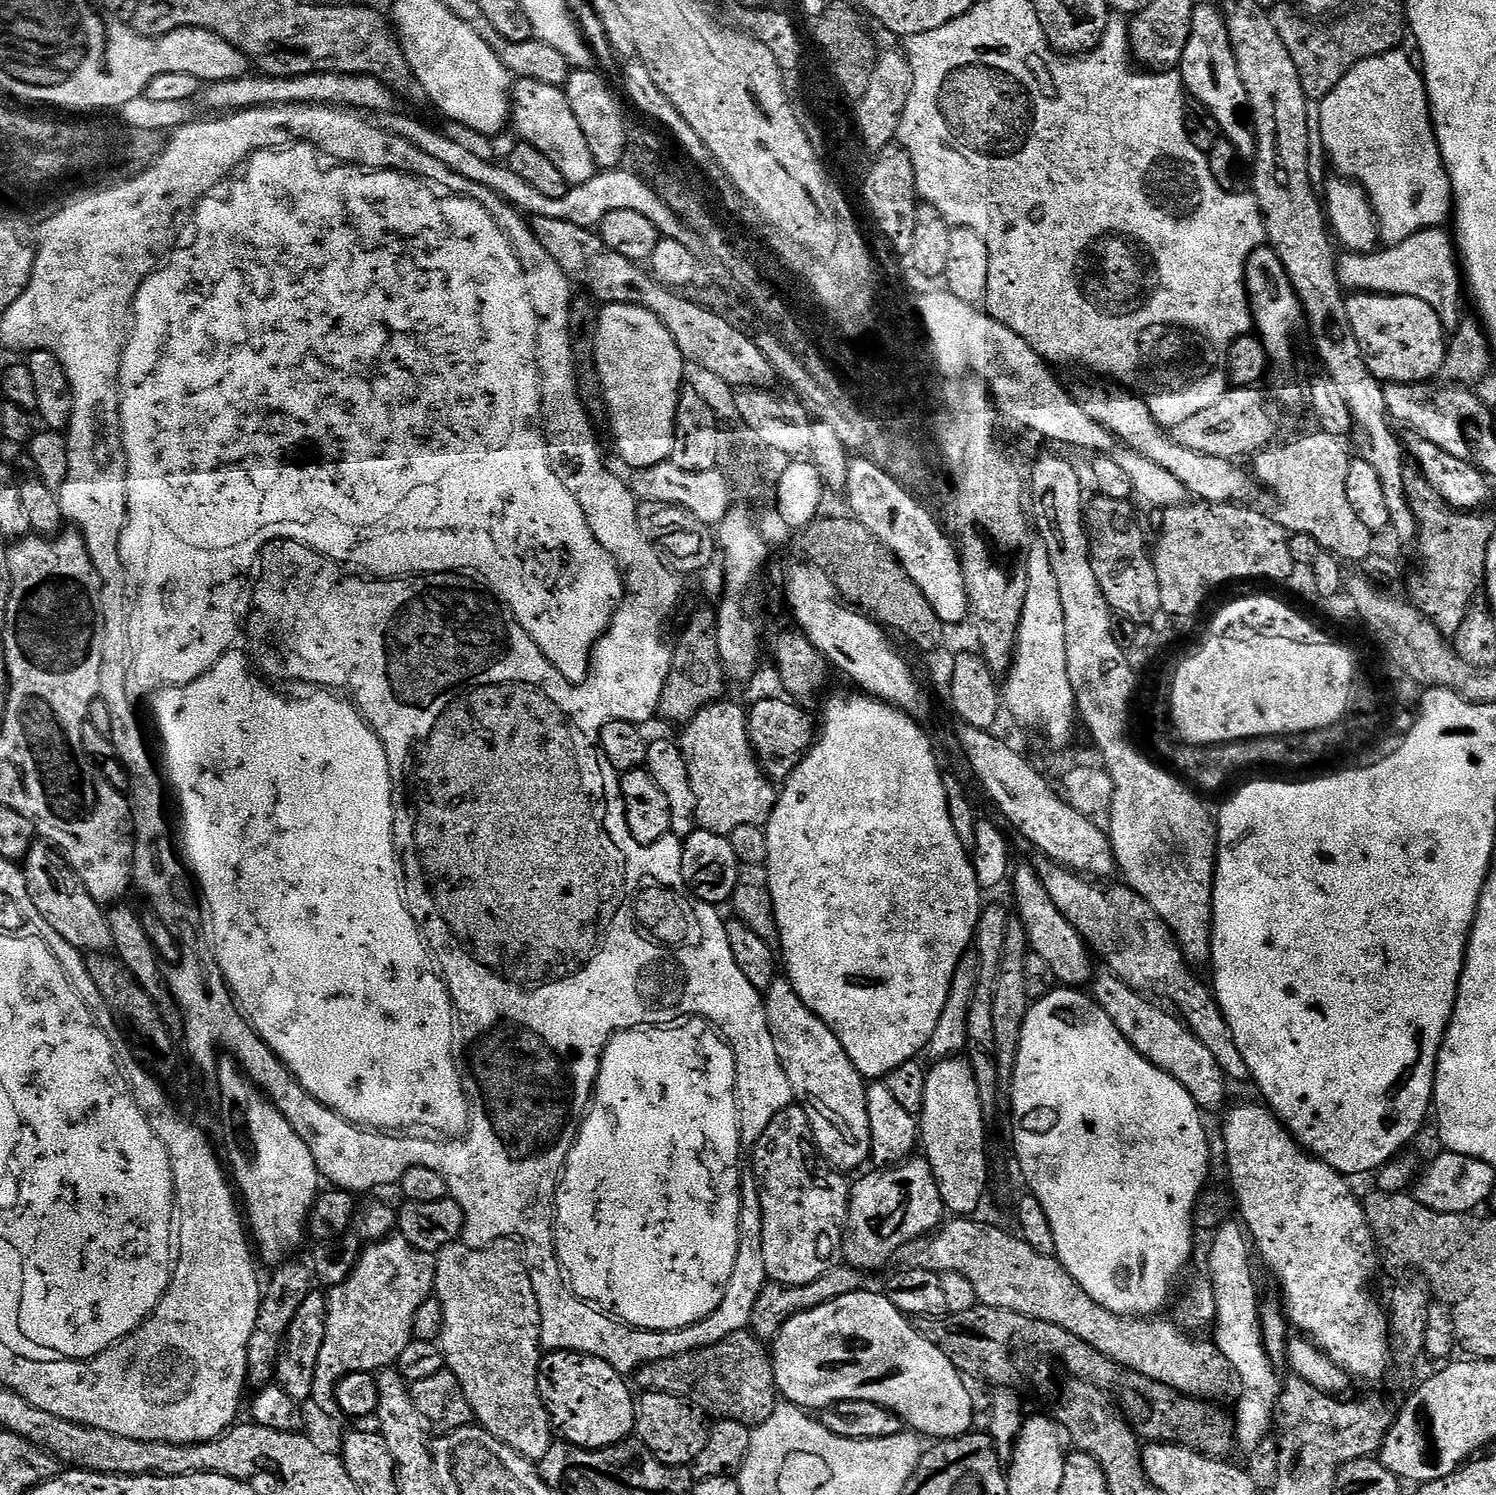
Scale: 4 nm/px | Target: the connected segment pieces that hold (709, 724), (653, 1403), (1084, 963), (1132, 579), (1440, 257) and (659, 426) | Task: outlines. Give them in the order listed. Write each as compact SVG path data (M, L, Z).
M717 702L704 707L681 731L684 733L678 737L678 743L690 774L690 786L694 786L697 825L705 832L729 837L734 830L738 830L738 826L767 825L776 805L778 788L761 773L760 763L756 761L756 754L748 737L748 714L745 705L724 703Z
M644 1392L641 1397L636 1406L635 1430L640 1443L648 1447L663 1464L672 1468L695 1464L708 1441L709 1425L704 1424L705 1413L674 1394Z
M1031 863L1024 864L1013 871L1010 876L1012 896L1016 899L1015 915L1028 932L1028 947L1046 962L1050 962L1050 970L1054 970L1054 978L1065 988L1083 989L1093 979L1090 949L1084 939L1076 932L1074 926L1059 912L1051 901L1035 867Z
M1105 496L1095 497L1087 505L1084 514L1084 527L1088 529L1088 553L1092 559L1094 578L1098 578L1098 586L1106 598L1109 609L1115 615L1132 619L1136 625L1147 625L1161 615L1160 591L1158 576L1152 566L1150 548L1144 545L1144 532L1136 525L1136 516L1132 513L1128 500L1115 500Z
M1443 227L1428 228L1424 232L1406 238L1401 244L1381 247L1370 252L1343 253L1336 262L1336 276L1341 288L1349 293L1371 292L1381 296L1409 296L1426 302L1436 311L1445 329L1455 330L1462 323L1460 316L1460 288L1462 292L1462 268L1458 263L1458 249L1453 237L1444 233Z
M604 304L596 320L596 365L599 387L604 397L606 420L612 423L616 452L629 464L629 469L649 468L663 464L672 455L676 407L682 391L685 358L678 350L670 330L650 310L629 304Z

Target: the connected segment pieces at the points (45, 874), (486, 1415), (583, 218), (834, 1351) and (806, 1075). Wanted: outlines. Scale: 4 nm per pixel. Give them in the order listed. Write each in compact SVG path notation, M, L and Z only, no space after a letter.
M47 842L33 843L22 861L22 884L28 887L28 900L36 912L72 948L85 948L88 954L104 954L112 948L112 935L105 909L82 886L72 865Z
M512 1238L496 1240L484 1248L469 1248L463 1242L455 1242L436 1252L435 1257L434 1299L442 1306L444 1319L438 1343L447 1371L458 1378L472 1407L475 1423L483 1431L527 1460L539 1462L554 1442L554 1425L540 1398L540 1311L521 1245Z
M401 111L386 112L379 117L378 123L390 134L398 138L406 138L412 146L418 146L422 154L430 154L437 162L442 162L454 174L462 174L470 182L478 182L478 186L486 186L494 190L501 198L513 204L515 208L527 214L529 217L541 216L542 218L562 218L566 222L574 222L583 228L595 229L602 222L606 214L614 214L614 210L634 210L638 214L650 218L654 226L660 231L661 237L669 236L675 240L687 241L689 229L680 219L675 208L661 198L659 192L652 187L647 179L635 176L625 170L600 170L590 178L590 182L582 182L569 187L568 192L562 198L546 198L546 194L538 194L534 186L529 186L514 174L507 166L500 162L493 162L486 158L478 158L478 154L470 154L459 142L450 142L450 138L444 136L439 127L431 128L422 120L412 116L402 116Z
M861 1290L851 1292L842 1298L834 1298L834 1302L826 1302L822 1306L818 1306L814 1310L806 1310L802 1314L798 1314L794 1318L790 1318L783 1326L780 1327L780 1333L774 1337L774 1343L770 1348L772 1358L772 1369L776 1375L777 1393L787 1403L796 1405L801 1410L823 1410L829 1408L831 1404L837 1404L843 1400L861 1400L862 1402L874 1402L878 1406L890 1409L895 1416L900 1417L905 1425L913 1433L919 1434L921 1437L936 1436L932 1438L951 1438L954 1436L963 1436L973 1427L972 1424L972 1396L968 1393L965 1377L950 1362L950 1358L946 1358L946 1354L942 1354L942 1350L938 1350L938 1346L934 1346L934 1342L926 1342L913 1321L905 1316L903 1312L899 1312L894 1306L894 1302L890 1302L879 1291L868 1292L869 1290Z
M778 978L763 993L766 1022L770 1026L770 1038L774 1038L774 1050L778 1050L778 1062L790 1078L790 1086L795 1103L806 1110L806 1118L812 1127L812 1139L823 1159L833 1169L860 1168L869 1163L870 1150L870 1114L866 1114L866 1081L860 1071L850 1062L842 1042L816 1017L798 998L794 986L786 978Z

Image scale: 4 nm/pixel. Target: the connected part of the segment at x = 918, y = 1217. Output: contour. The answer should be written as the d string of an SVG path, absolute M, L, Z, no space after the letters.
M909 1158L895 1168L872 1170L869 1176L851 1185L848 1194L848 1223L842 1229L842 1256L853 1268L880 1268L909 1242L927 1237L941 1227L946 1209L932 1168L927 1159L916 1159Z

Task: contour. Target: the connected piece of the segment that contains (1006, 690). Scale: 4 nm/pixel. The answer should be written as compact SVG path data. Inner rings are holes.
M1052 596L1052 600L1044 600L1044 604L1052 604L1052 608L1048 608L1048 616L1021 616L1020 618L1011 667L1006 672L1008 677L1004 682L1002 680L1002 704L1007 715L1009 712L1022 727L1044 732L1050 747L1064 748L1072 740L1072 718L1074 720L1077 715L1076 695L1070 686L1070 674L1066 666L1066 634L1060 596Z

